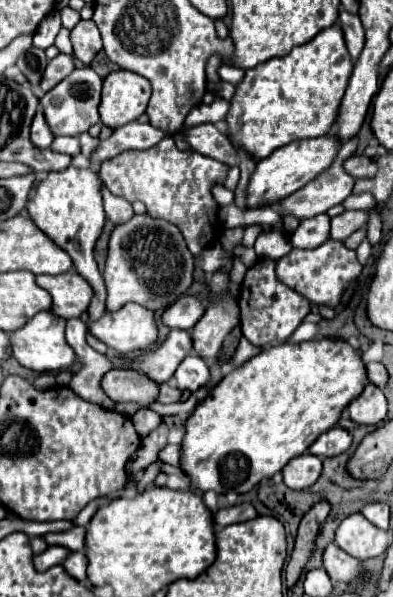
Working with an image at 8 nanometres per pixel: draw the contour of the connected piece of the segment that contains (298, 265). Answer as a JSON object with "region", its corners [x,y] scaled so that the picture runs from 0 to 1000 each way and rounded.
{"region":[[[847,399],[827,402],[817,412],[807,412],[796,419],[746,415],[730,429],[710,432],[705,446],[700,446],[700,459],[725,479],[735,479],[740,486],[776,496],[791,509],[837,513],[837,516],[852,516],[868,506],[873,489],[888,482],[888,476],[898,469],[913,466],[919,452],[924,452],[924,446],[913,442],[903,419],[888,419],[873,405],[847,402]]]}

